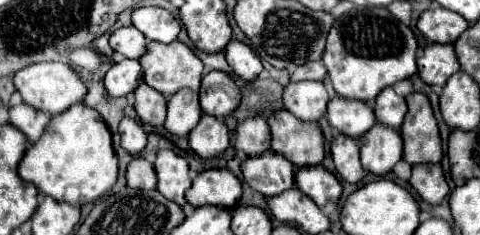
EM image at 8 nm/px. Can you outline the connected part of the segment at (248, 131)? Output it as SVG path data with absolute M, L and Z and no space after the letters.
M252 117L246 119L236 129L236 143L234 149L246 157L262 155L264 151L270 151L270 127L264 117Z

